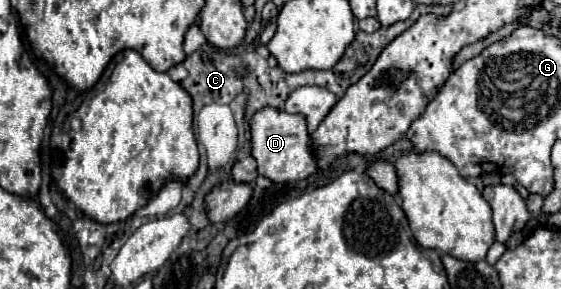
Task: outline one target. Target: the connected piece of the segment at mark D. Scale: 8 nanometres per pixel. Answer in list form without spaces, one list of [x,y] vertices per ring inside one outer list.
[[[263,108],[251,118],[251,154],[257,160],[259,174],[271,182],[297,182],[317,172],[317,158],[307,132],[307,120],[301,114],[289,114],[279,108]]]

